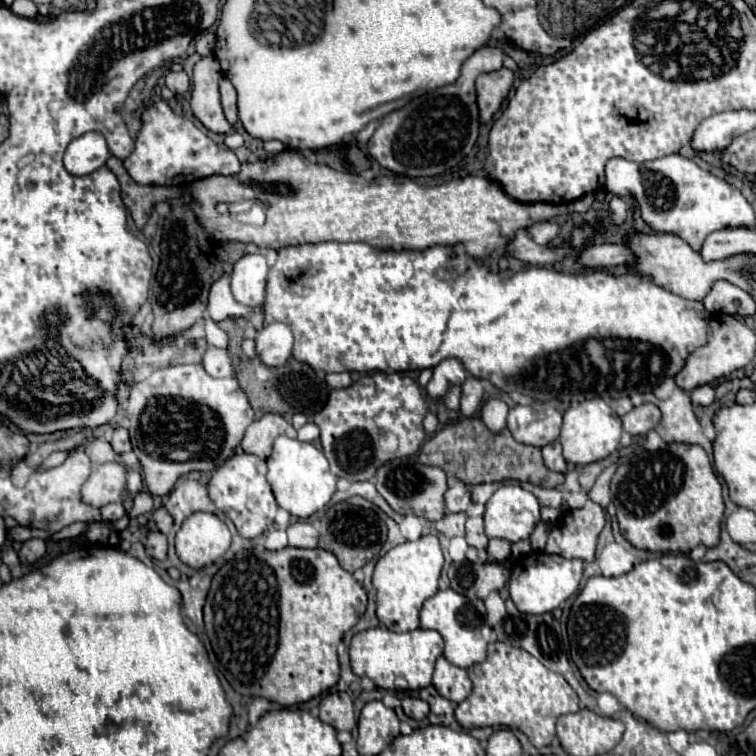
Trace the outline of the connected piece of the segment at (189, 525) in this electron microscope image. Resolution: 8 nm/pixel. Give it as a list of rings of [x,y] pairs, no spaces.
[[[194,513],[176,533],[176,553],[192,569],[212,565],[230,547],[230,531],[214,513]]]

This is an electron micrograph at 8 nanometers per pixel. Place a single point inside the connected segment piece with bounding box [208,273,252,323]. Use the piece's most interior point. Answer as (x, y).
(221, 305)

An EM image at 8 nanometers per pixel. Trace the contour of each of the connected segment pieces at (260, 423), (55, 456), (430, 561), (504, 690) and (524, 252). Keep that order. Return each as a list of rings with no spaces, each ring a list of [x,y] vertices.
[[[266,413],[262,419],[254,421],[248,429],[246,435],[242,439],[242,449],[246,453],[258,455],[262,459],[268,459],[274,447],[274,439],[280,435],[288,435],[288,437],[296,437],[296,429],[282,417],[282,415],[274,415],[274,413]]]
[[[52,453],[52,455],[40,465],[40,471],[48,471],[48,469],[54,469],[54,467],[62,465],[66,457],[68,457],[68,453]]]
[[[422,535],[418,541],[406,541],[390,549],[378,559],[372,585],[376,587],[376,615],[384,627],[390,631],[414,631],[420,627],[420,609],[428,597],[438,591],[440,571],[444,565],[444,555],[436,535]]]
[[[500,641],[490,643],[486,661],[472,665],[468,675],[474,683],[472,695],[456,707],[456,719],[464,729],[506,725],[510,729],[520,729],[530,743],[540,749],[550,745],[556,737],[556,719],[580,709],[578,695],[562,675],[546,669],[528,651]]]
[[[520,229],[512,237],[512,241],[506,245],[506,255],[512,255],[514,259],[520,259],[530,265],[548,265],[566,255],[566,247],[552,249],[552,247],[540,247],[532,239],[528,239],[526,231]]]

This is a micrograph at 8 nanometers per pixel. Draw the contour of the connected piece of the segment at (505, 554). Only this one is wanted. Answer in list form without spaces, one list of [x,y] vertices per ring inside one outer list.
[[[490,539],[488,545],[488,561],[490,563],[502,563],[510,557],[510,547],[512,543],[506,539]]]

